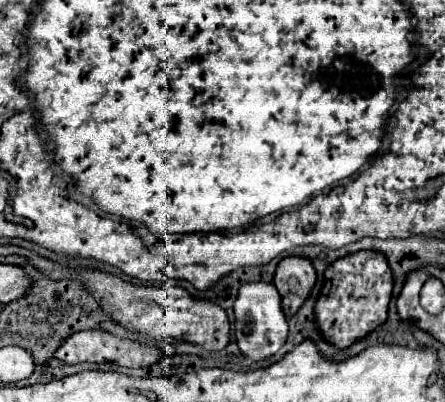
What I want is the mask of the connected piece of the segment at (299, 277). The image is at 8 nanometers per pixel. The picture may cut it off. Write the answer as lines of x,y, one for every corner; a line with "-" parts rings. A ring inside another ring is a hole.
297,256
283,258
277,266
273,284
281,294
283,314
291,318
307,300
315,284
315,268
307,258
297,258

